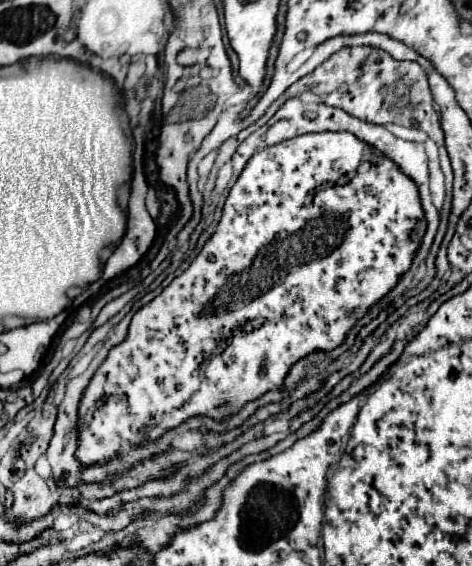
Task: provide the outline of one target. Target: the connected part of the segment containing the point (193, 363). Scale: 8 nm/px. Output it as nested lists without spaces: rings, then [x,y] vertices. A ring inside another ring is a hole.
[[[346,131],[306,133],[258,151],[256,155],[250,157],[238,181],[230,189],[222,209],[222,219],[214,235],[206,241],[206,245],[198,253],[198,257],[156,299],[152,299],[146,307],[142,307],[132,317],[128,337],[110,351],[102,367],[98,367],[96,375],[92,377],[90,387],[86,387],[86,395],[82,397],[80,419],[78,419],[78,427],[82,431],[80,445],[78,445],[78,459],[82,459],[82,463],[94,463],[94,465],[104,463],[116,457],[116,453],[120,451],[120,439],[126,439],[132,445],[142,443],[142,439],[148,437],[156,439],[158,435],[162,435],[162,431],[176,427],[178,423],[186,421],[188,417],[194,417],[196,413],[222,419],[230,413],[240,411],[244,403],[258,399],[262,393],[282,387],[284,377],[288,375],[290,367],[298,359],[306,357],[312,351],[330,351],[342,345],[352,325],[360,317],[364,317],[366,311],[398,283],[404,271],[410,269],[414,251],[418,249],[424,231],[426,231],[426,219],[418,203],[418,189],[414,181],[402,175],[402,171],[398,171],[398,167],[390,159],[386,159],[380,151],[376,151],[368,143],[362,143],[360,139],[356,139]]]

